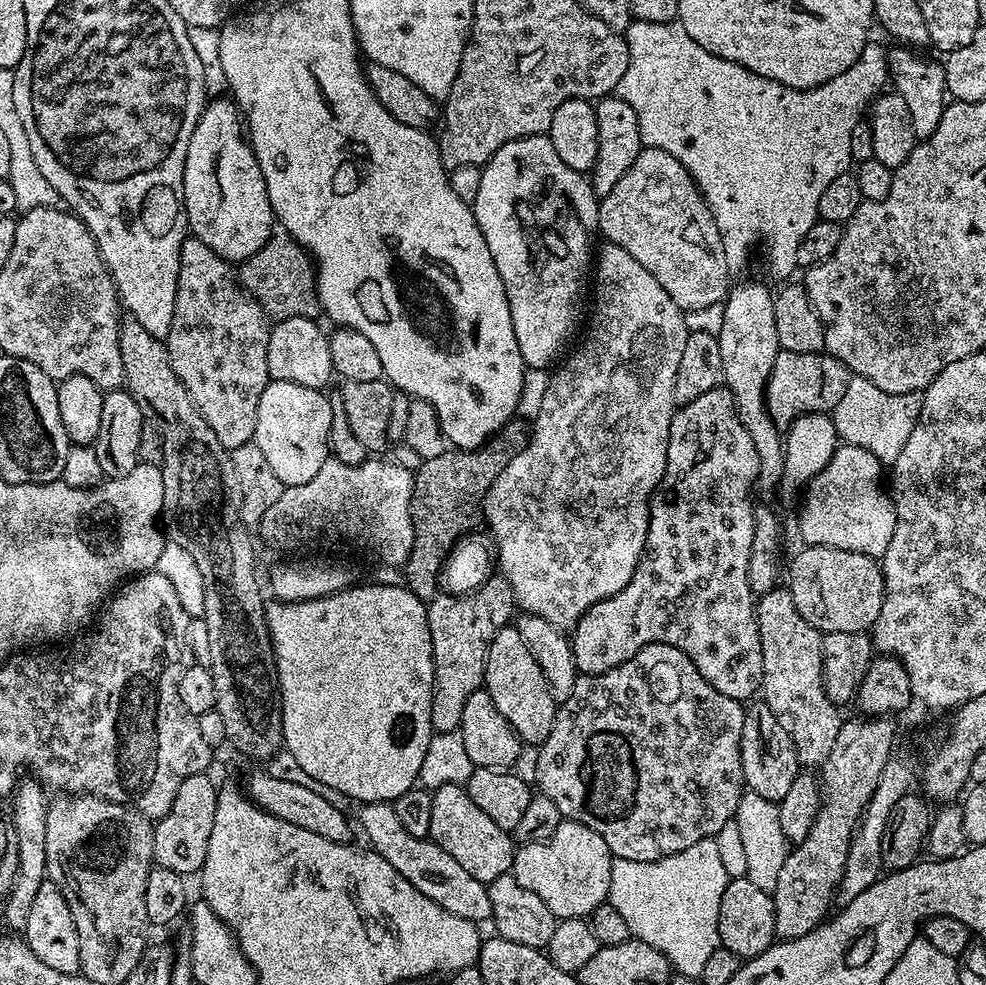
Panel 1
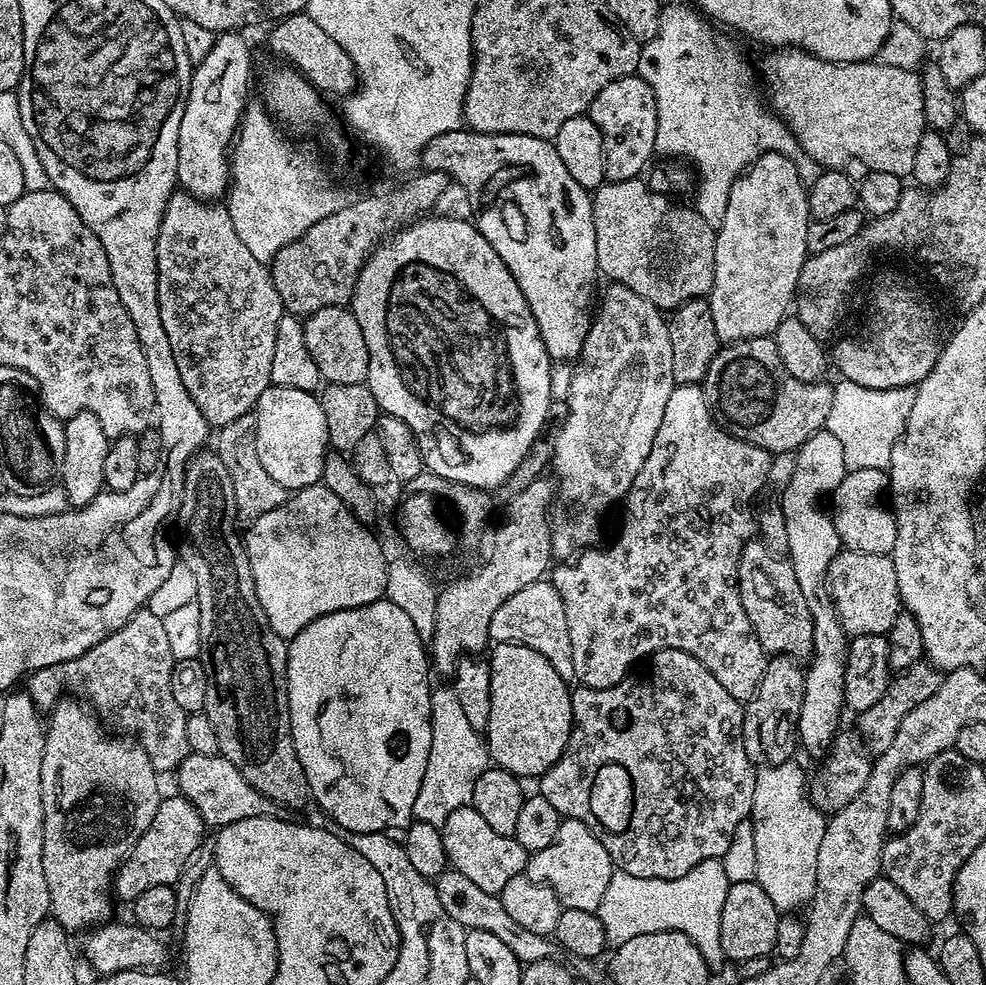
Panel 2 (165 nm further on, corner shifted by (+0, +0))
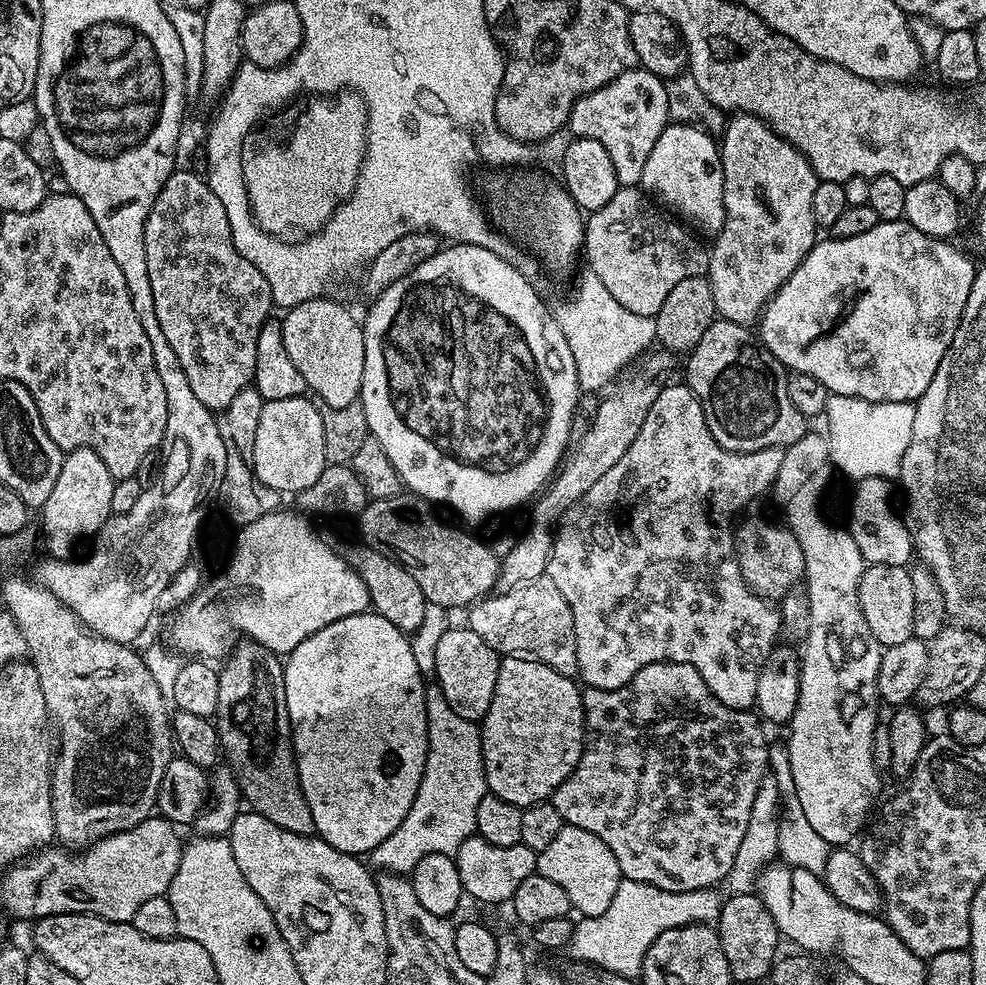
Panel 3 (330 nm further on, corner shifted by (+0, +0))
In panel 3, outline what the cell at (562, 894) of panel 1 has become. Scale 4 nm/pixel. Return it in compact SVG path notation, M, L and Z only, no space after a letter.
M565 824L550 846L538 853L536 872L542 878L550 878L550 882L562 886L562 890L566 890L566 898L570 898L573 909L577 913L580 911L581 917L606 914L610 902L614 902L614 894L618 894L622 879L614 850L610 850L602 838L590 834L590 830L582 830L573 824Z

